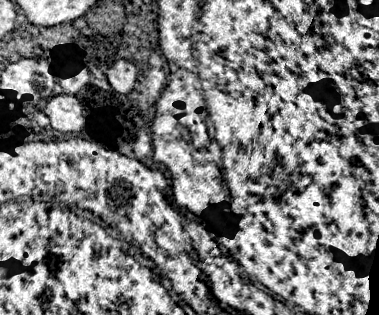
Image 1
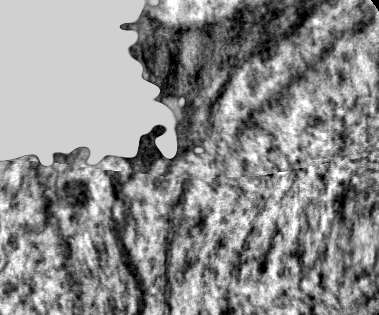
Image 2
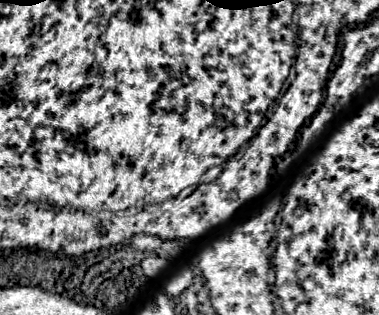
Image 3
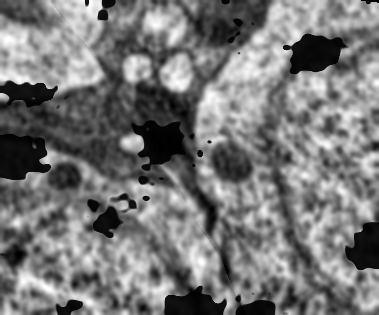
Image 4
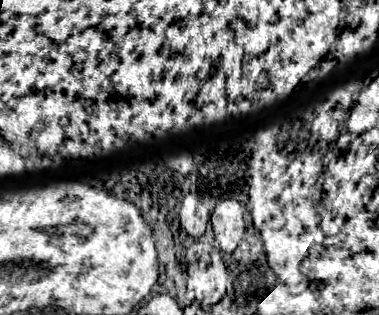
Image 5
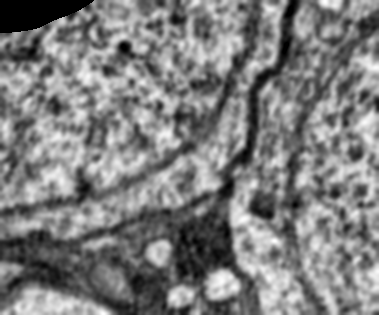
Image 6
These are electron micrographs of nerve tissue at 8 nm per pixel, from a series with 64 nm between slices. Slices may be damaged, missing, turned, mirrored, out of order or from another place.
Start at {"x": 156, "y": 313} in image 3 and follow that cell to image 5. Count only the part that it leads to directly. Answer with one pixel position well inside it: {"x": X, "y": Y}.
{"x": 206, "y": 272}

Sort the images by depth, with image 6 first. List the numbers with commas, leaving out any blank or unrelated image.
6, 2, 1, 3, 5, 4

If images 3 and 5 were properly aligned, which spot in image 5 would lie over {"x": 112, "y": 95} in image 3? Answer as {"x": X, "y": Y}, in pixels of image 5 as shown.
{"x": 168, "y": 47}

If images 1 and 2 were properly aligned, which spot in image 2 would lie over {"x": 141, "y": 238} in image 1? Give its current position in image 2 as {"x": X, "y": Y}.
{"x": 74, "y": 245}

